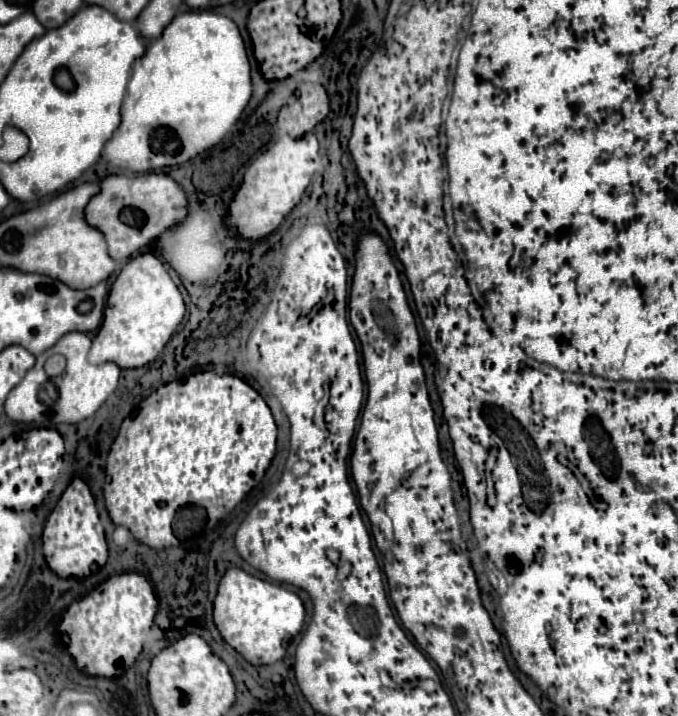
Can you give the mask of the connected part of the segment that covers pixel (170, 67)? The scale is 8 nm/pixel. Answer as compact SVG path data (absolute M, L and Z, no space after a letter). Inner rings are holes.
M182 12L132 66L122 122L104 146L112 166L150 172L184 164L218 144L252 96L250 64L236 24L214 12Z

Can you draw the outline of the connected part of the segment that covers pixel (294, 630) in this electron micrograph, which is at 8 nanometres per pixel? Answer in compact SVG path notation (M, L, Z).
M230 568L224 574L214 600L214 624L220 636L254 666L266 666L282 660L288 642L302 630L304 616L302 600L294 592L246 574L240 568Z

